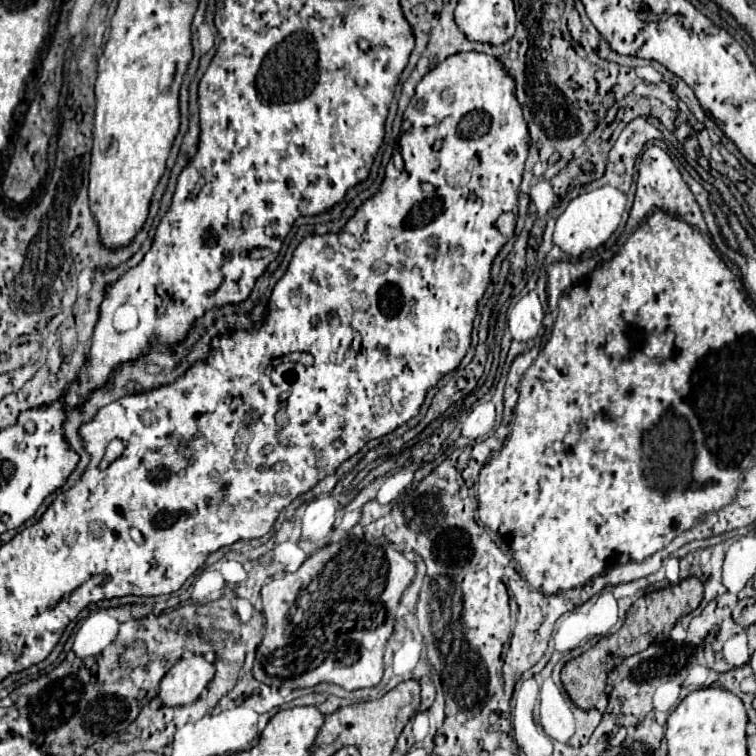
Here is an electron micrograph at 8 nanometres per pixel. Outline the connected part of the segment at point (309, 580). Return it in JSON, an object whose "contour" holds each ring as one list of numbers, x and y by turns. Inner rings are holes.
{"contour":[[343,539,343,541,337,541,337,543,329,543,323,549,315,551,295,573,287,573,285,577,273,579,271,583,267,583,261,589,263,615,265,615,265,637,263,637,261,645,257,647,255,667,259,667,259,671,255,673,255,679,269,685,269,687,285,685,285,687,291,687,291,689,313,687,317,683,335,683,335,685,339,685,339,687,343,687,347,691,355,691,355,689,363,689,363,687,375,687,383,677,383,649,385,649,387,639,393,633,395,609,399,605,399,599,401,599,403,591,409,587,413,577,415,577,415,563,405,559,405,555,401,551,397,551,395,547,391,547,391,545,371,545,371,543,365,543,361,539],[293,635,303,635,303,647,301,647,299,641,295,641]]}

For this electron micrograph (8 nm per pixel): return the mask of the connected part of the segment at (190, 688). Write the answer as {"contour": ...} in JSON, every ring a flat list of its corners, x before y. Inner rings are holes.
{"contour":[[191,655,189,659,183,657,161,679,159,699,169,707,189,705,199,699,213,675,215,665,205,661,201,655]]}

